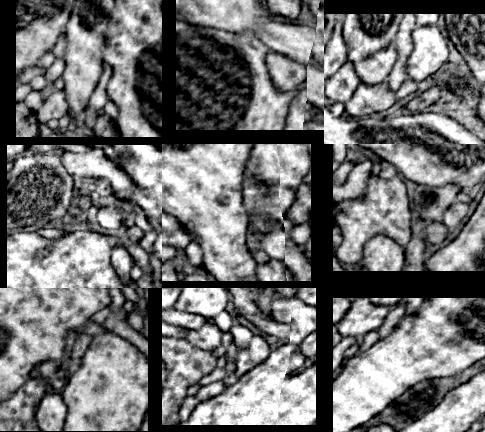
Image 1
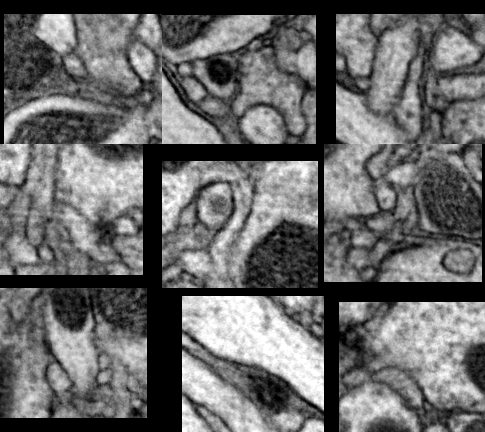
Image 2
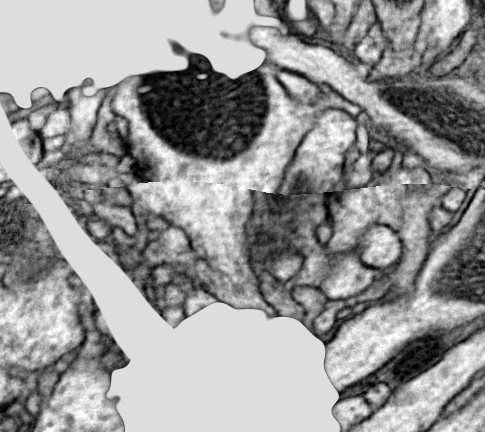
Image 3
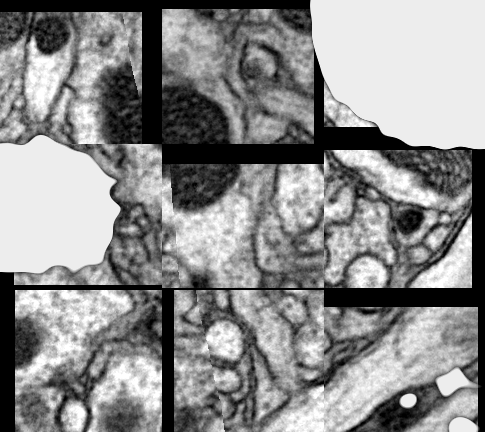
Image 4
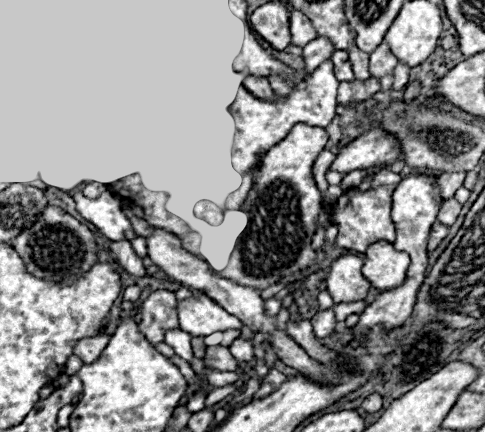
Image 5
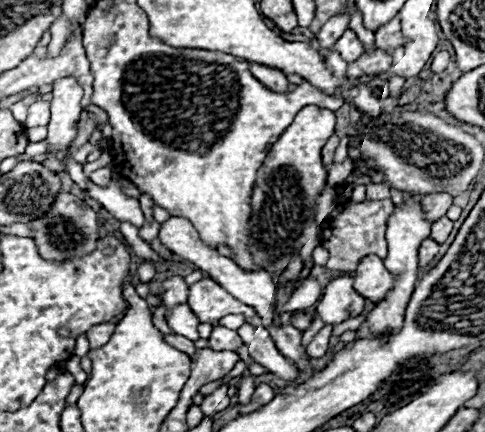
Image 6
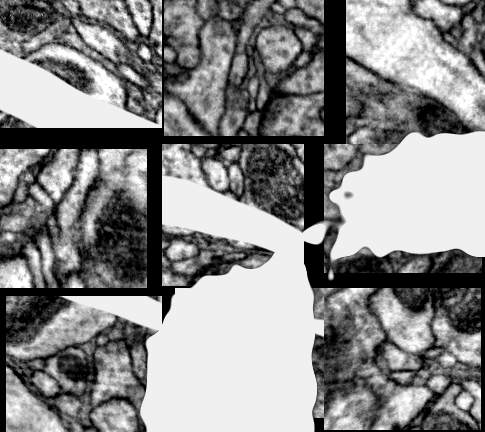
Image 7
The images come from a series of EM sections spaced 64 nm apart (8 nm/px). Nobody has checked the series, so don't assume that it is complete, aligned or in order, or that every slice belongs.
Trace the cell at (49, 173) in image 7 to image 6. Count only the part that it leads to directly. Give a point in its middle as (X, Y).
(276, 4)

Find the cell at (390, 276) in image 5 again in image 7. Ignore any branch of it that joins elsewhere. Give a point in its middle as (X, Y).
(115, 420)

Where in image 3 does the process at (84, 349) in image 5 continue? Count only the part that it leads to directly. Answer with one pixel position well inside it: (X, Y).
(46, 383)

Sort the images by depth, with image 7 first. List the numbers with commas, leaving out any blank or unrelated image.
7, 2, 4, 1, 3, 6, 5

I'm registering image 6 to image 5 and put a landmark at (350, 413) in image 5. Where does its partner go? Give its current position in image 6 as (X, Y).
(342, 430)

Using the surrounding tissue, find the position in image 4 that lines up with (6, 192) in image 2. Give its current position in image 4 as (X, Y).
(301, 240)

